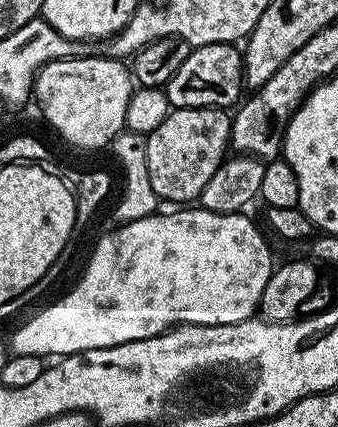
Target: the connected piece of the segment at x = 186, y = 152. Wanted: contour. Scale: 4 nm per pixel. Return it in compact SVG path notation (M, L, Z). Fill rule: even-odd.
M172 108L166 122L147 135L149 180L158 200L169 200L172 206L199 201L203 188L224 164L231 139L232 116L225 109Z

